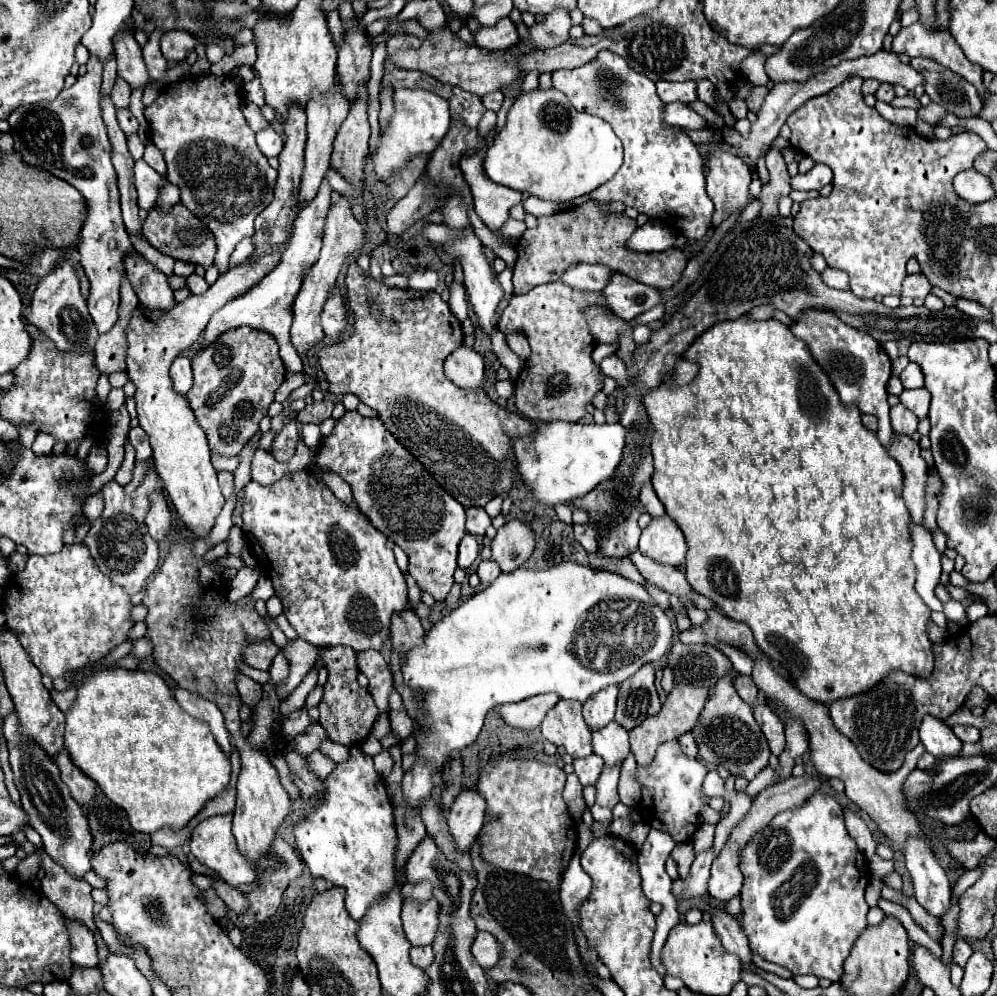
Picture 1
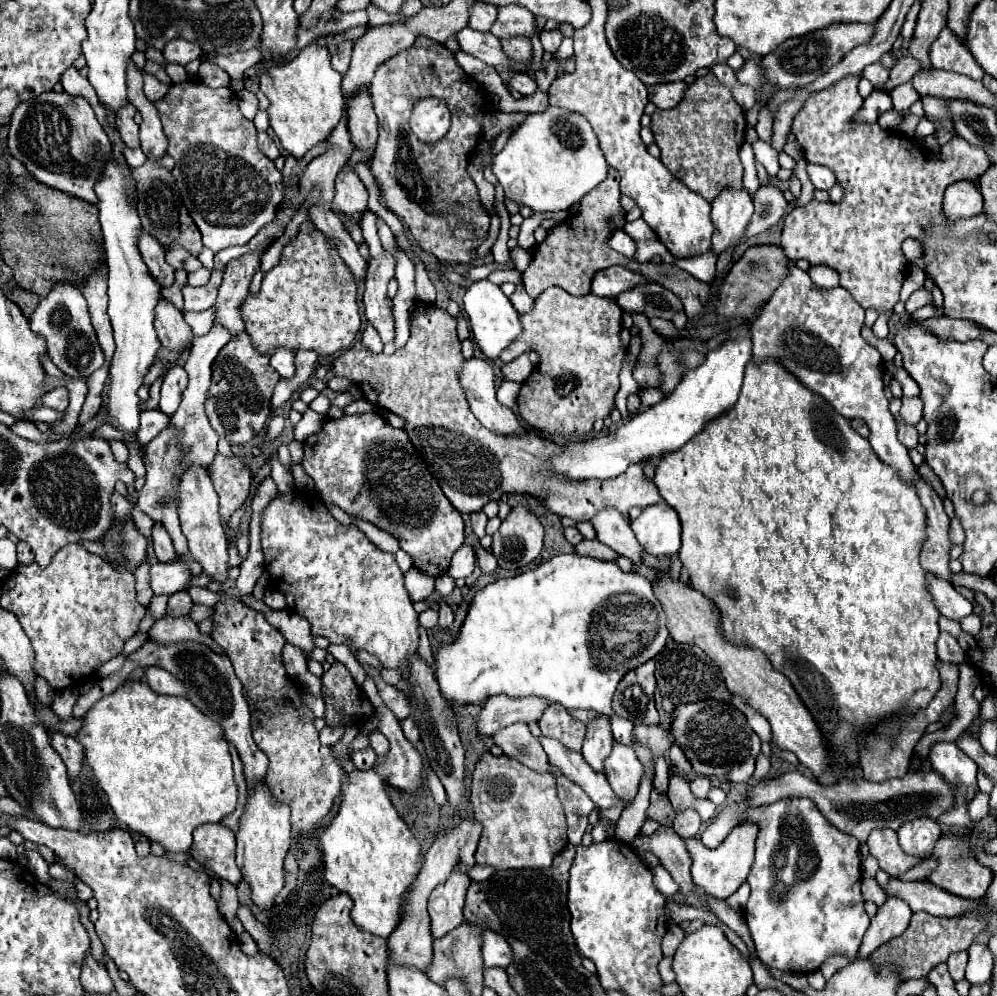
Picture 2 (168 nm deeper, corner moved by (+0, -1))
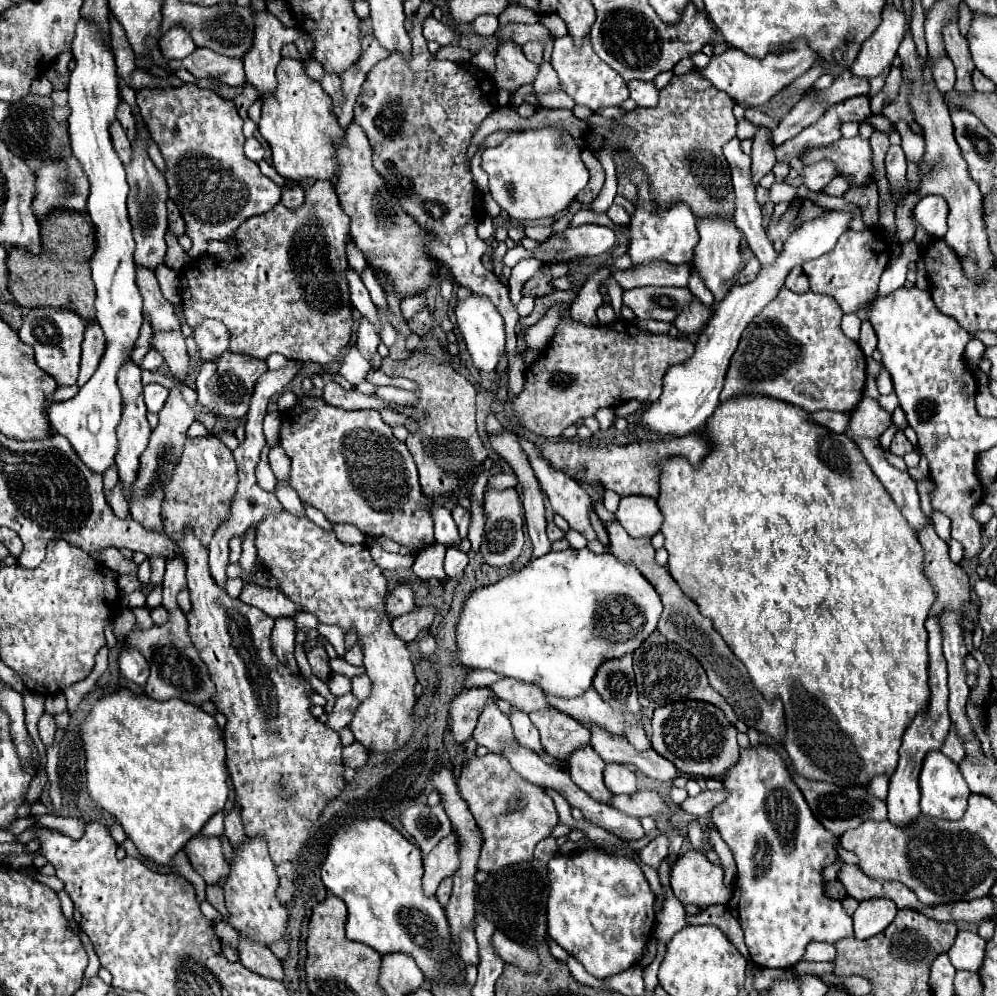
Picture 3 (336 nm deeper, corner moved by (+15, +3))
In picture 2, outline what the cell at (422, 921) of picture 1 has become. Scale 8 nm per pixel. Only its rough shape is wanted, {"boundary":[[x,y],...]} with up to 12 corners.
{"boundary":[[452,871],[428,899],[432,937],[456,929],[470,879]]}

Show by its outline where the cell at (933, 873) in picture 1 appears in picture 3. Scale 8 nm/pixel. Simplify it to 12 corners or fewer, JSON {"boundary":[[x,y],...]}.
{"boundary":[[937,615],[929,633],[931,697],[903,735],[891,775],[887,819],[905,827],[919,817],[923,757],[939,749],[951,719],[947,663]]}

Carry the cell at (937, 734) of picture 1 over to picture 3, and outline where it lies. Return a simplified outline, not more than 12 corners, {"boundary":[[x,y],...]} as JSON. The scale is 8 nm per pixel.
{"boundary":[[941,751],[925,757],[919,775],[921,813],[955,821],[971,791]]}

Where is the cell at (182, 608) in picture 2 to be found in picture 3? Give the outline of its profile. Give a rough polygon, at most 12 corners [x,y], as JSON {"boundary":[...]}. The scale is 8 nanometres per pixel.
{"boundary":[[147,606],[134,609],[137,627],[134,631],[154,625]]}

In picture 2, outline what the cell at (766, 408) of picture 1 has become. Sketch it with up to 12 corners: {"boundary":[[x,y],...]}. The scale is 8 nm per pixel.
{"boundary":[[776,361],[654,483],[832,757],[928,707],[916,489]]}

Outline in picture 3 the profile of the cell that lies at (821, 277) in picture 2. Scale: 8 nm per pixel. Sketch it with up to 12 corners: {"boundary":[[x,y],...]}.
{"boundary":[[795,267],[785,287],[803,293],[809,291],[809,277],[801,267]]}

